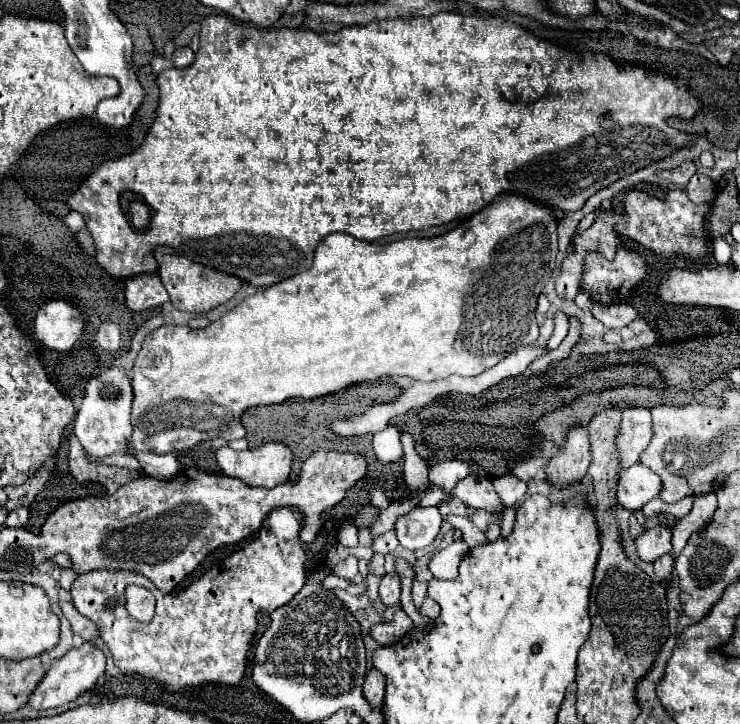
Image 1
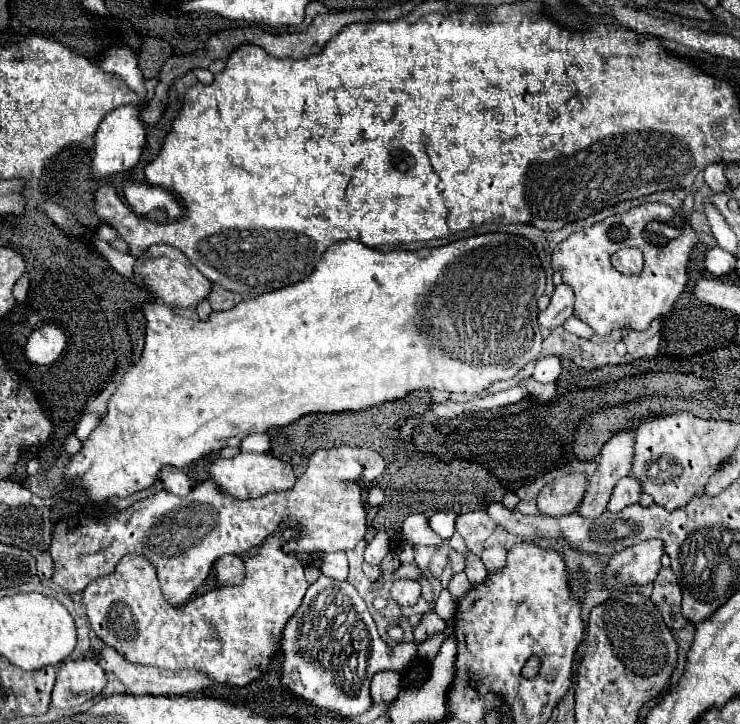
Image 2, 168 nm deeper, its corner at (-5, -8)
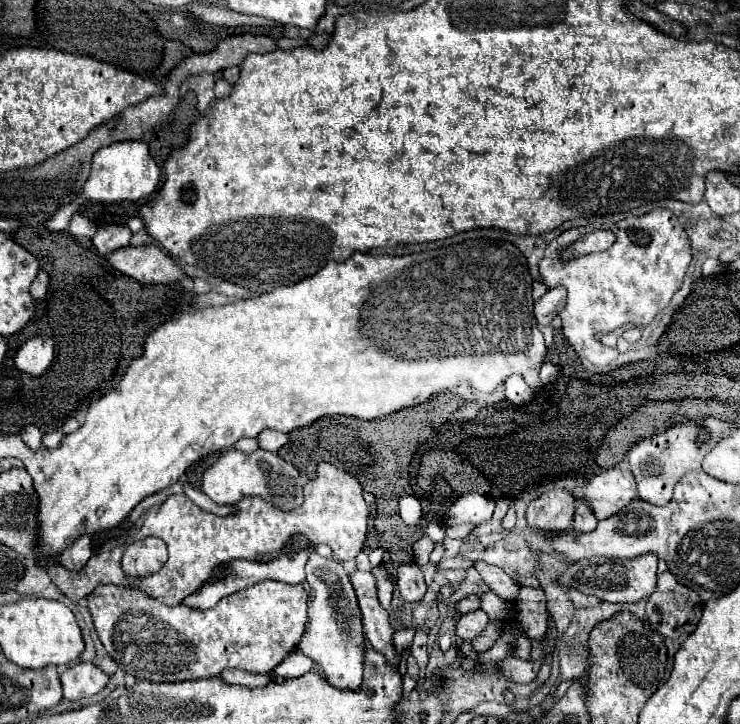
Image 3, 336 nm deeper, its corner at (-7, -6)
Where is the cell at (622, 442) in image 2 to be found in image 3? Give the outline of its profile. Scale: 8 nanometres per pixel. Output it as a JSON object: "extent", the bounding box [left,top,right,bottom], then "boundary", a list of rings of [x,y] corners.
{"extent":[572,502,598,532],"boundary":[[[578,502],[578,506],[576,506],[576,514],[574,514],[572,530],[574,530],[574,532],[592,532],[592,528],[594,528],[596,524],[598,524],[598,520],[594,518],[592,510],[590,510],[586,504]]]}

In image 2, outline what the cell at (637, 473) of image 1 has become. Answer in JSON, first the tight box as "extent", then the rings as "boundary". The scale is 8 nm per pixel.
{"extent":[608,476,642,514],"boundary":[[[626,476],[616,484],[616,488],[614,488],[612,496],[610,496],[610,502],[608,502],[608,510],[616,514],[616,512],[624,510],[628,504],[638,504],[640,494],[642,494],[640,482],[636,478],[632,478],[632,476]]]}

